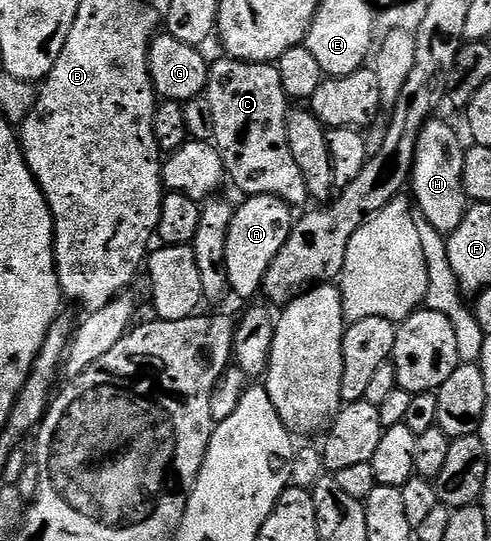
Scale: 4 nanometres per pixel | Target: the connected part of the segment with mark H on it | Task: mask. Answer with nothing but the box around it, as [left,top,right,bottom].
[411,121,467,236]

